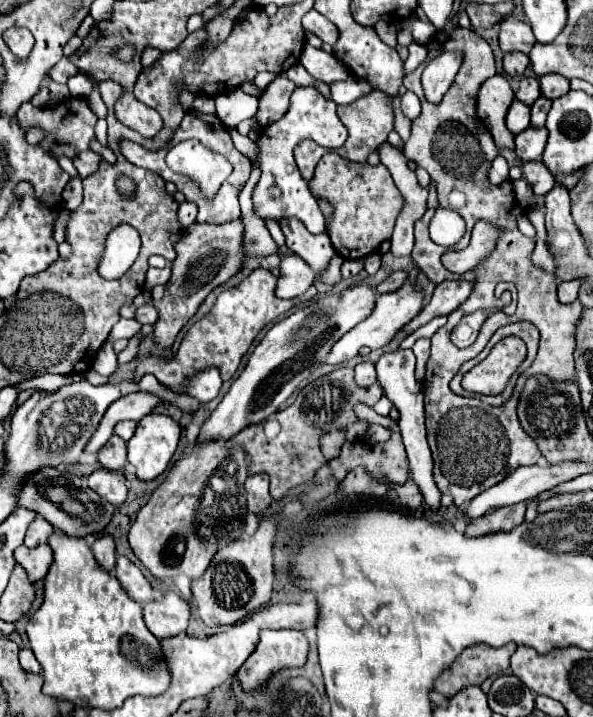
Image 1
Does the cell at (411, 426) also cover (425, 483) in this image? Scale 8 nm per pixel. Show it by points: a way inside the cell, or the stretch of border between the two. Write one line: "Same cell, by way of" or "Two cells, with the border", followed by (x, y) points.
Same cell, by way of (422, 453)

